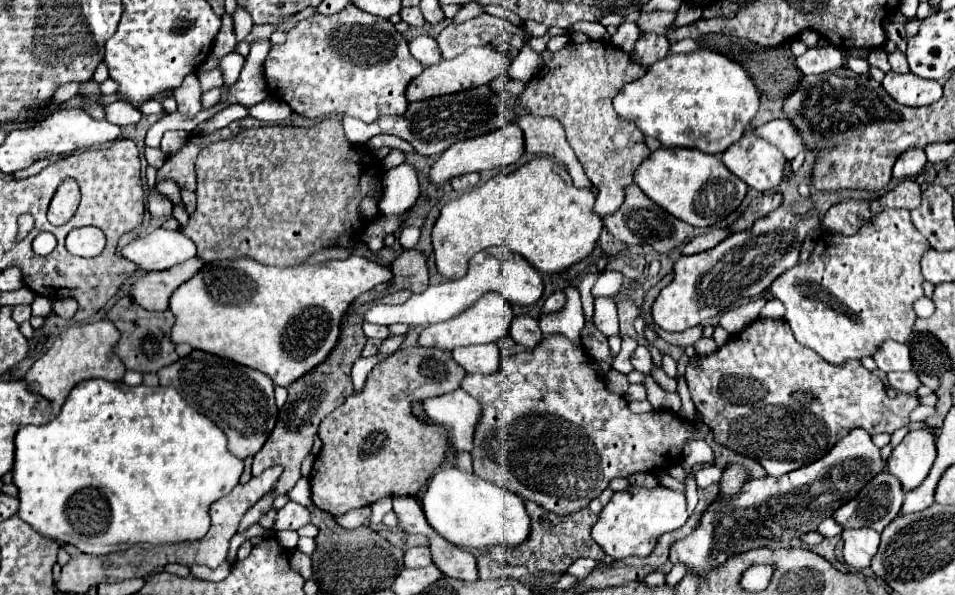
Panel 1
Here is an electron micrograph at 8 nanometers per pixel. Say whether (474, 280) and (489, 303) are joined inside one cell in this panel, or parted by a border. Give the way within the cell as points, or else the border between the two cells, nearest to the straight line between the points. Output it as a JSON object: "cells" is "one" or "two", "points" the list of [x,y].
{"cells":"two","points":[[425,327],[456,318],[456,316],[459,316],[470,306],[473,306],[488,292],[499,292],[513,305]]}

